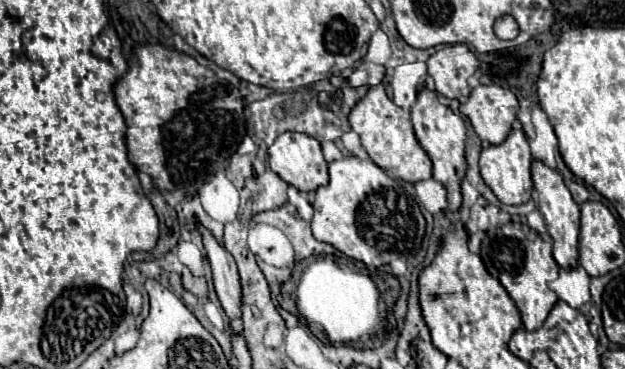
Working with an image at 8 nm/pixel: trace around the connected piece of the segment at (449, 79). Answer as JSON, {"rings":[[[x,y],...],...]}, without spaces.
{"rings":[[[464,44],[442,46],[428,60],[428,74],[434,80],[436,92],[464,102],[470,94],[468,78],[478,68],[478,58]]]}

